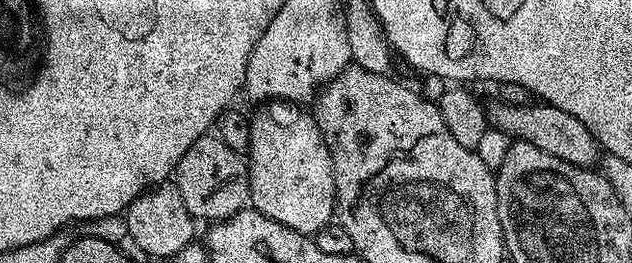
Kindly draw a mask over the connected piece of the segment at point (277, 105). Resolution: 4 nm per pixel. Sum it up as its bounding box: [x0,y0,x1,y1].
[246,100,336,236]

